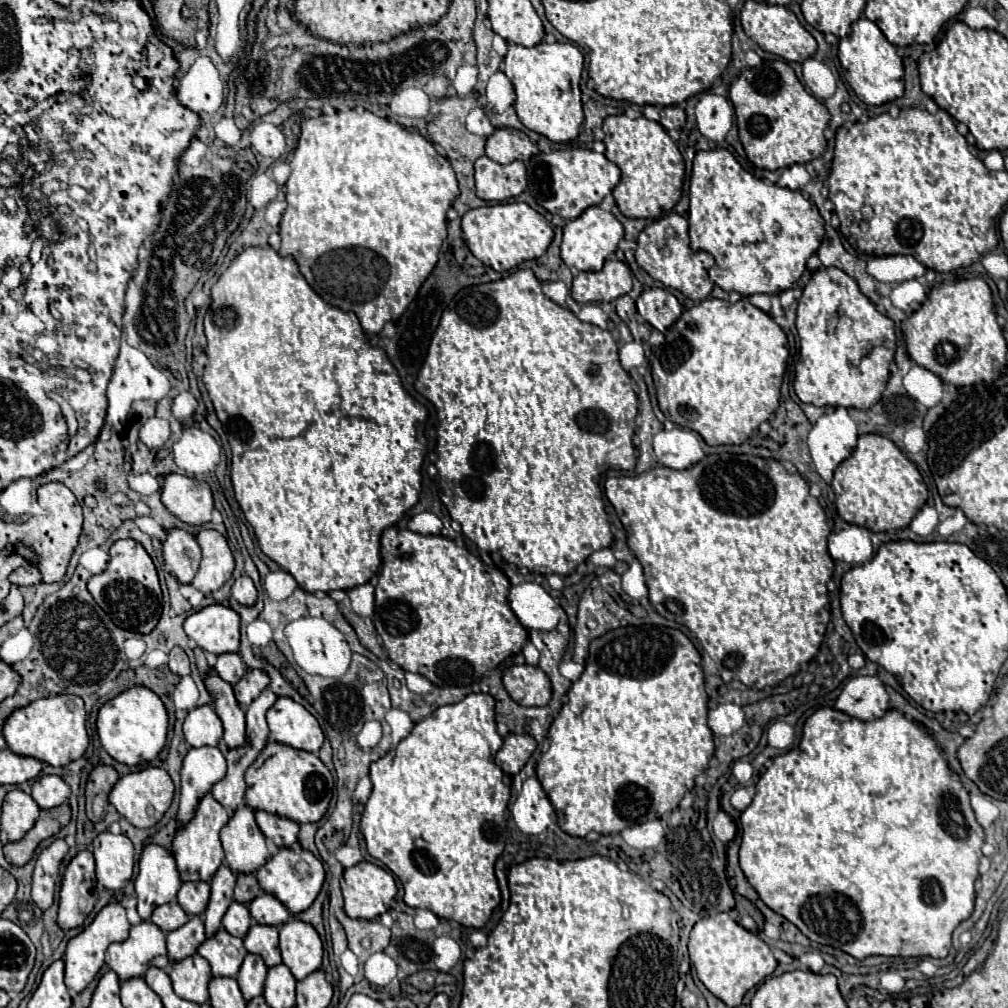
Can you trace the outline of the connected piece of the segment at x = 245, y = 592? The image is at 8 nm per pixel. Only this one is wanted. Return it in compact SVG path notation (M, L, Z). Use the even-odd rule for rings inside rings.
M242 574L232 582L232 598L240 604L254 604L256 602L256 586L248 574Z

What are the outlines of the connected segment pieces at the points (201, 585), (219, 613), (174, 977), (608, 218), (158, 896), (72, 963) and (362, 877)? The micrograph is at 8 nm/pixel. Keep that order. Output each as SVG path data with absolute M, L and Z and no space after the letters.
M200 530L198 544L202 548L202 562L192 586L202 594L210 594L232 578L234 556L218 530Z
M210 604L184 620L184 632L202 650L212 654L236 652L240 646L240 616L228 606Z
M186 956L186 960L178 960L178 964L170 964L170 980L174 992L190 1002L206 1002L208 1000L208 980L212 976L210 964L202 960L202 956Z
M590 206L578 218L568 220L564 226L564 238L562 238L562 246L560 246L562 262L580 272L602 270L604 260L618 248L618 242L622 236L624 236L624 228L612 216L612 212L606 212L600 206Z
M146 844L140 858L140 872L136 878L138 914L148 920L152 910L176 898L182 880L168 848L158 844Z
M118 902L106 904L106 906L94 916L94 920L92 920L86 928L82 928L74 938L68 940L66 954L64 954L64 964L66 964L64 982L66 982L66 986L72 988L74 992L82 992L82 990L92 982L92 978L98 974L98 970L102 968L106 948L108 948L112 942L122 942L122 940L126 940L126 938L128 938L128 930L130 930L130 922L128 922L128 918L126 918L126 910L124 910Z
M360 862L344 870L344 910L352 920L378 920L390 910L396 892L392 874L376 864Z

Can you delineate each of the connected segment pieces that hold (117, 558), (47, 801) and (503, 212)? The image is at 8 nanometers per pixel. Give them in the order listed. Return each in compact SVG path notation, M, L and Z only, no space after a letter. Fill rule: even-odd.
M116 540L110 546L110 560L106 570L88 580L88 590L96 604L120 628L148 634L158 624L158 618L162 614L162 590L158 584L158 574L152 558L136 540Z
M56 774L40 776L32 784L32 798L36 800L36 804L40 808L54 808L54 806L62 804L68 796L70 796L68 784Z
M504 202L484 208L474 208L462 216L462 232L470 252L486 266L498 272L512 270L520 262L540 258L554 238L553 226L524 202Z

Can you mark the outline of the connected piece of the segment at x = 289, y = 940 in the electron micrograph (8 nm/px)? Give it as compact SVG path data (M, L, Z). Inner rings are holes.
M296 916L280 928L280 952L282 962L292 970L296 980L302 980L322 966L324 948L316 928Z

